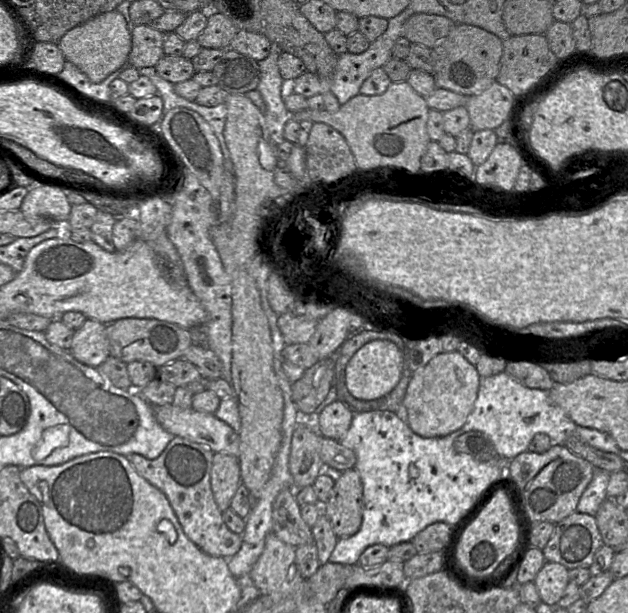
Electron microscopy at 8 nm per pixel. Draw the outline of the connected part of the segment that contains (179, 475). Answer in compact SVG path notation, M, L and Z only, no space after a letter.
M175 436L155 459L139 454L126 456L136 471L159 489L168 499L185 535L204 553L230 558L242 544L242 535L233 533L225 524L210 485L213 452L207 447Z

